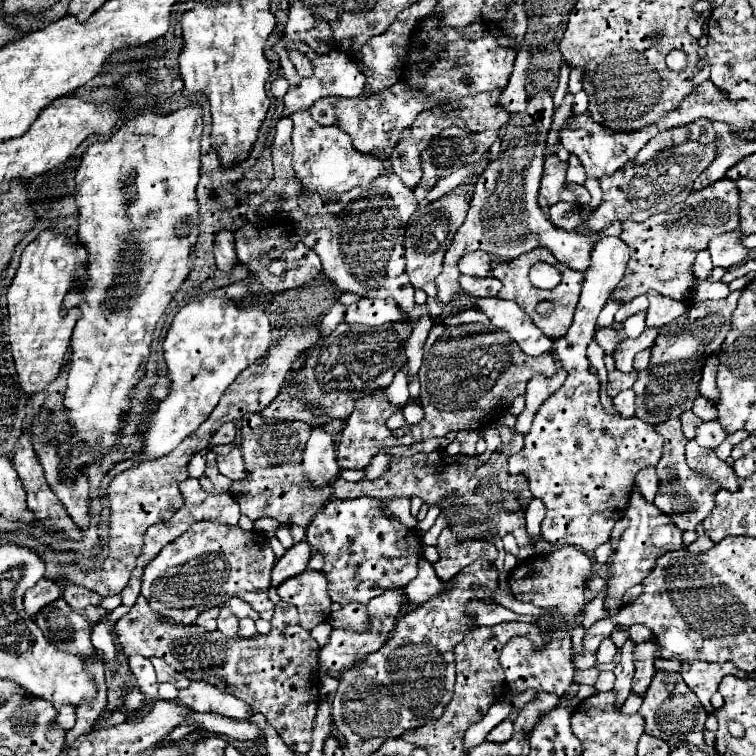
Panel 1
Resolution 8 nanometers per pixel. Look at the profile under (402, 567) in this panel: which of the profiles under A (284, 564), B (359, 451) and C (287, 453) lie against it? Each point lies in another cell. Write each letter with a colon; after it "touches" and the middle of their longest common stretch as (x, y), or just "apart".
A: touches (309, 545)
B: apart
C: touches (318, 512)

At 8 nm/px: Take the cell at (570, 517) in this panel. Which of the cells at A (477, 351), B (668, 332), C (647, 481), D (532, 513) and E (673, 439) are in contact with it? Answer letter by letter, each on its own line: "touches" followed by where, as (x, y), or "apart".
A: touches (556, 359)
B: touches (644, 420)
C: touches (639, 470)
D: touches (545, 509)
E: touches (663, 443)

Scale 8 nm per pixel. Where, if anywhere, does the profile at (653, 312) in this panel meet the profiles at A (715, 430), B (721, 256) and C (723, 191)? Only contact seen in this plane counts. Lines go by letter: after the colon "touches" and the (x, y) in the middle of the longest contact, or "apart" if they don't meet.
A: apart
B: apart
C: touches (666, 296)

